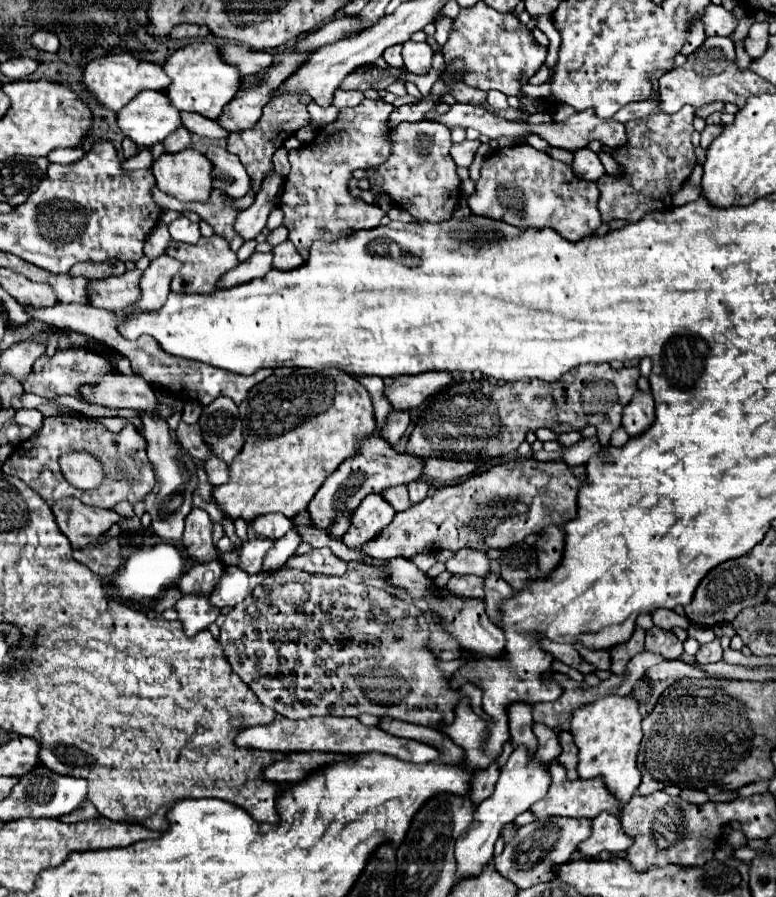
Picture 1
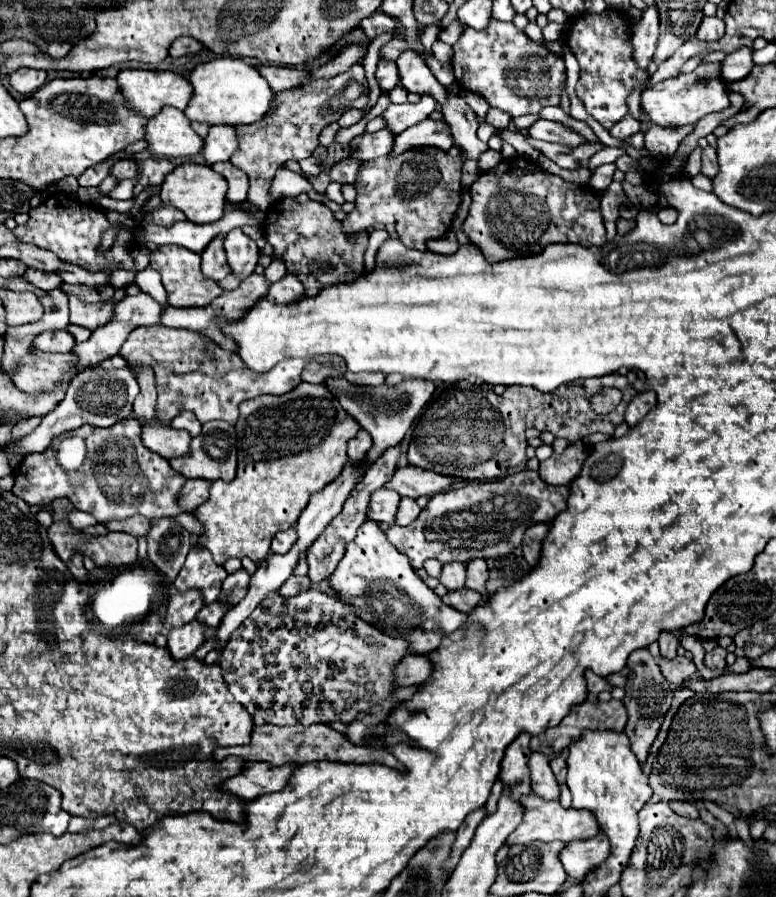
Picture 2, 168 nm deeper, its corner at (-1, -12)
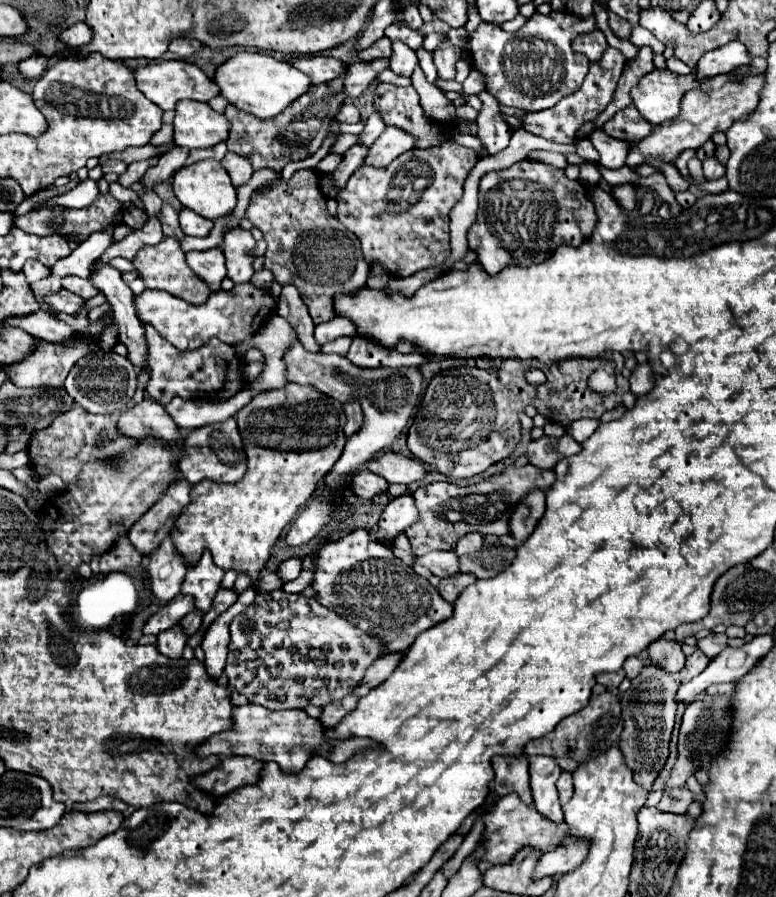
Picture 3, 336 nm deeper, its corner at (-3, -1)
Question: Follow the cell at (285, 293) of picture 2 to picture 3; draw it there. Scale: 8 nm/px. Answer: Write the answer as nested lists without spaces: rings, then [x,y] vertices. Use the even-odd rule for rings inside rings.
[[[285,284],[281,290],[281,296],[277,300],[277,314],[285,316],[293,328],[297,328],[297,336],[301,336],[301,344],[309,352],[319,352],[319,344],[313,338],[313,320],[307,312],[307,306],[299,294],[299,290],[293,284]]]

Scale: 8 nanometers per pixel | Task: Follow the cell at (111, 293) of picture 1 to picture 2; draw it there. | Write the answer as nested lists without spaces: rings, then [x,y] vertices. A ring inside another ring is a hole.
[[[75,295],[69,297],[69,319],[73,325],[81,325],[87,327],[91,331],[95,331],[97,327],[101,327],[103,323],[107,323],[113,315],[113,303],[83,303],[79,301]]]

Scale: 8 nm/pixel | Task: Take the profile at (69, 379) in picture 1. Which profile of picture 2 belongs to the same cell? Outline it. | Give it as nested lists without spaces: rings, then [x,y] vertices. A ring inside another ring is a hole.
[[[31,347],[27,359],[21,359],[19,367],[15,367],[15,375],[11,375],[11,379],[25,393],[51,391],[55,383],[59,383],[59,379],[65,375],[65,371],[69,371],[69,367],[75,367],[75,355],[47,355]]]

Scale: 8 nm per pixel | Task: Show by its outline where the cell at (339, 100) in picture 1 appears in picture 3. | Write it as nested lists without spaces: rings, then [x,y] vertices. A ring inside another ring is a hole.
[[[345,102],[337,114],[337,120],[339,122],[359,122],[359,110],[355,104],[349,104]]]

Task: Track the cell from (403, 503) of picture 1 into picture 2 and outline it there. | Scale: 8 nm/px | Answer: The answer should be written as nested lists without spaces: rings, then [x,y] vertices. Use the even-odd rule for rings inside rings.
[[[377,489],[373,491],[371,495],[371,501],[369,501],[369,519],[377,521],[377,523],[387,523],[391,525],[393,519],[395,519],[395,513],[397,513],[397,505],[399,505],[399,495],[391,489]]]

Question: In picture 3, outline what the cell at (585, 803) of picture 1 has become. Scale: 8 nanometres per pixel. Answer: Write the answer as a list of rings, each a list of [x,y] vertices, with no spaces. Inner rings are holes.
[[[515,792],[503,796],[491,808],[491,812],[483,816],[483,820],[485,820],[483,838],[487,840],[483,860],[489,860],[491,864],[507,864],[509,858],[513,858],[513,854],[523,846],[535,846],[541,852],[553,850],[569,836],[569,824],[567,822],[545,820],[545,816],[541,812],[537,812],[535,804],[525,804],[519,798],[519,794],[515,794]]]

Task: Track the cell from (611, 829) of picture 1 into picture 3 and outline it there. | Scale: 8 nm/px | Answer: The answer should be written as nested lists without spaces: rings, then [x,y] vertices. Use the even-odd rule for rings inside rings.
[[[567,838],[559,848],[545,852],[535,868],[535,878],[543,878],[543,876],[557,876],[557,874],[565,874],[575,870],[581,860],[585,860],[587,852],[589,852],[589,840],[581,838],[581,840],[573,840]]]

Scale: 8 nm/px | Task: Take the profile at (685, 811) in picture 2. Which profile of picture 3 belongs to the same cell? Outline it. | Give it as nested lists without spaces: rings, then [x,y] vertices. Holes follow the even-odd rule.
[[[667,788],[657,808],[663,808],[663,812],[685,814],[691,802],[693,802],[693,794],[689,788]]]

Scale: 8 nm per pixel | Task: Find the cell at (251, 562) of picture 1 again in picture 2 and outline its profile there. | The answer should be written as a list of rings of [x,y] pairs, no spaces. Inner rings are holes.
[[[239,569],[237,573],[229,575],[229,577],[223,581],[219,601],[233,607],[233,605],[237,605],[237,603],[245,597],[247,587],[249,587],[249,575],[245,573],[245,569]]]

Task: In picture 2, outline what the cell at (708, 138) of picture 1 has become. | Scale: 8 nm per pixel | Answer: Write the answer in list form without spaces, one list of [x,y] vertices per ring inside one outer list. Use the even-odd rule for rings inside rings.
[[[705,147],[703,149],[703,165],[701,165],[701,173],[709,179],[713,179],[719,173],[719,163],[717,163],[717,153],[713,147]]]

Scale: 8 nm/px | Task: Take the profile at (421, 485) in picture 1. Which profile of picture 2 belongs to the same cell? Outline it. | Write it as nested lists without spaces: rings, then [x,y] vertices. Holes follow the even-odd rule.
[[[405,497],[405,499],[399,501],[397,515],[395,515],[395,521],[393,521],[393,523],[395,523],[395,525],[409,525],[409,523],[415,521],[415,517],[419,515],[419,511],[421,511],[421,507],[419,507],[413,499]]]

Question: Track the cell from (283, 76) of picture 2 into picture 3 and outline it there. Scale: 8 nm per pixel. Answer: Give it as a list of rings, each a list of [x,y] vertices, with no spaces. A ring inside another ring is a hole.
[[[329,56],[293,58],[293,60],[289,60],[289,64],[297,70],[301,70],[303,74],[307,74],[313,84],[329,82],[329,80],[333,80],[345,72],[345,64],[341,60],[329,58]]]

